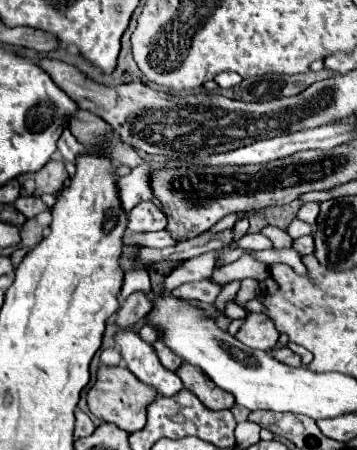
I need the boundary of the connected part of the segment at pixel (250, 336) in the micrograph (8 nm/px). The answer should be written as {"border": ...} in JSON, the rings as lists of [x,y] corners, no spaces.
{"border":[[[248,314],[236,334],[236,340],[254,350],[272,350],[278,344],[278,336],[280,334],[268,316]]]}

